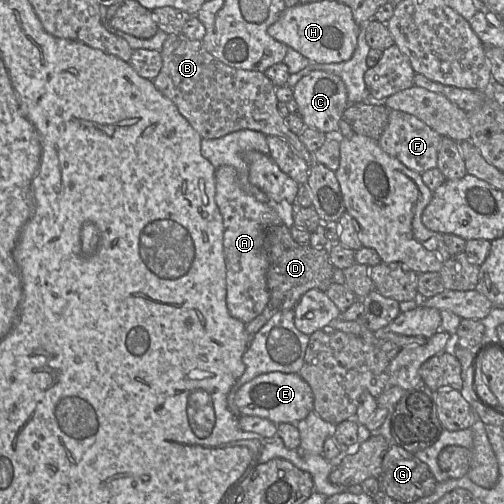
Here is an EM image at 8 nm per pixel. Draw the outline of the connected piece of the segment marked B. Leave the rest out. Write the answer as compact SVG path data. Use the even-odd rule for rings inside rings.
M182 33L168 34L160 53L163 64L153 84L177 106L202 138L219 138L237 130L252 129L283 139L308 166L315 163L314 154L285 124L277 108L276 87L264 72L228 66L209 53L202 41L191 40Z

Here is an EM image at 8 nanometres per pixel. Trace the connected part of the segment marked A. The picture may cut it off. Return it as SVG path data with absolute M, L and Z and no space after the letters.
M222 165L215 170L215 201L224 225L226 304L230 315L246 325L268 306L269 261L265 250L265 233L270 226L281 224L282 221L273 208L241 188L237 170L230 165Z

